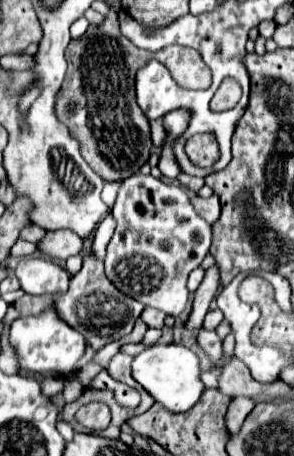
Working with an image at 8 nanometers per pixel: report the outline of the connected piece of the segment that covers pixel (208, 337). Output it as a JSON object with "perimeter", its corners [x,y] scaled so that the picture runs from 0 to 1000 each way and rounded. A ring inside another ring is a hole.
{"perimeter":[[[680,721],[680,730],[673,730],[673,757],[694,765],[694,774],[707,779],[707,787],[721,796],[741,796],[748,805],[762,800],[762,792],[755,792],[755,748],[735,735],[735,726]]]}

